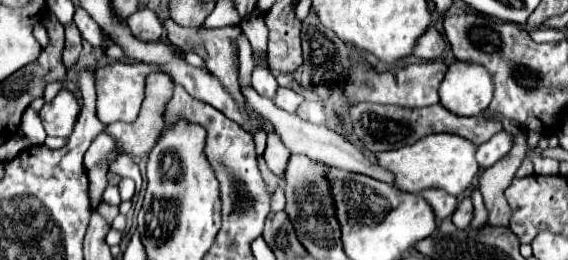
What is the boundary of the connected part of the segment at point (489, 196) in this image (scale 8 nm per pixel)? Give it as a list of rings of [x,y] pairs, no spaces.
[[[514,136],[514,146],[494,166],[482,172],[480,176],[480,192],[484,196],[484,206],[488,210],[488,224],[492,226],[510,226],[510,206],[504,198],[504,188],[508,182],[512,182],[516,170],[520,168],[524,156],[526,156],[526,136]]]

